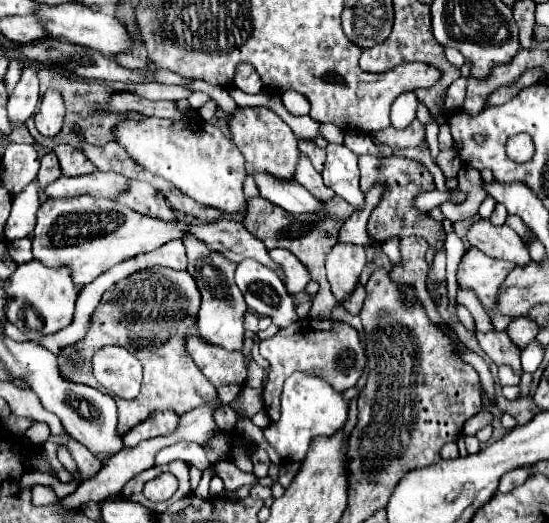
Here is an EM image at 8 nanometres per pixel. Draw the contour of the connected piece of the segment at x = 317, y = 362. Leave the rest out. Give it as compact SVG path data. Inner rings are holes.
M310 318L296 320L290 328L278 330L272 338L260 342L260 354L270 362L270 376L264 386L264 404L270 420L279 420L281 416L280 397L284 380L296 370L308 370L316 376L322 376L338 392L344 392L356 386L364 366L366 356L358 340L358 332L344 322L320 322L320 330Z

